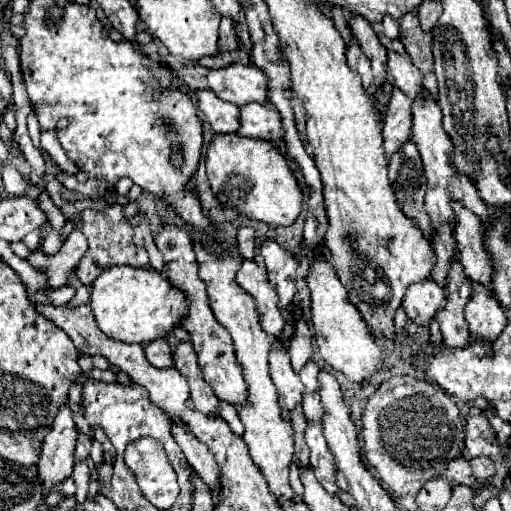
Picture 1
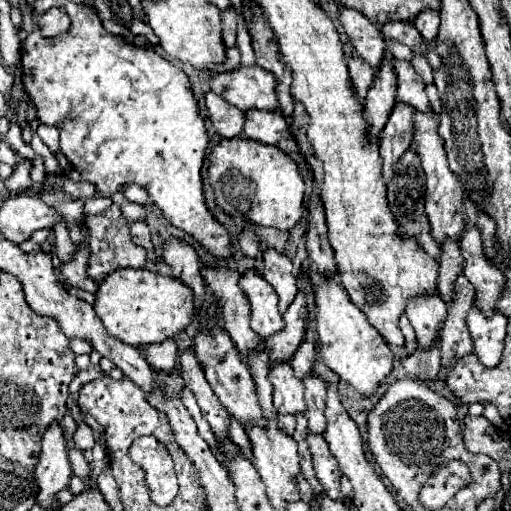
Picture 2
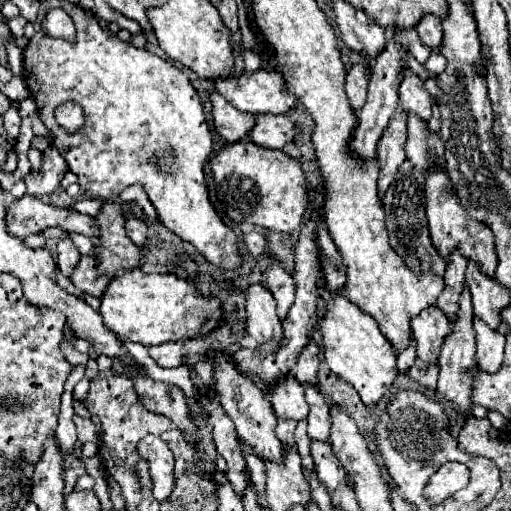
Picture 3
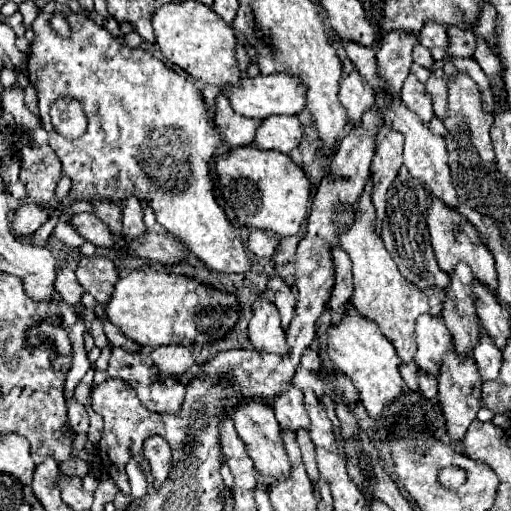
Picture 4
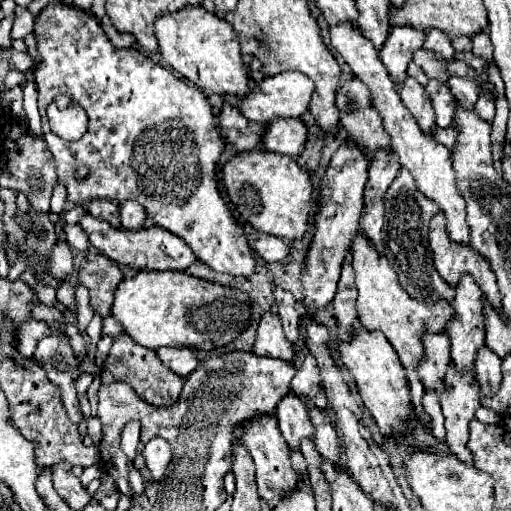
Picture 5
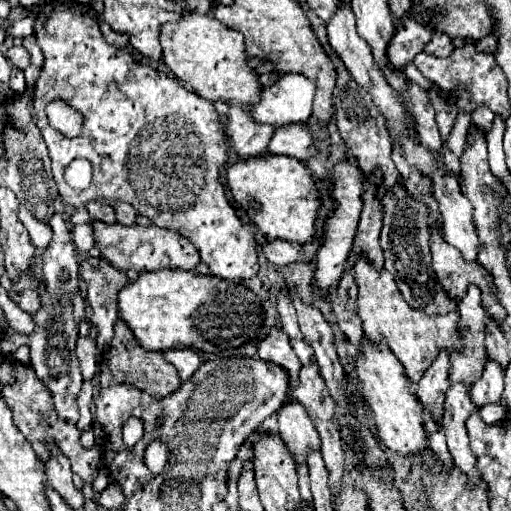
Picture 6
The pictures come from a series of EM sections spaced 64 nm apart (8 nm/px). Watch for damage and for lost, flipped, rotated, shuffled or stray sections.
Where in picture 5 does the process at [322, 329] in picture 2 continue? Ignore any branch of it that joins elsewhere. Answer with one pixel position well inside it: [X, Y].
[381, 380]

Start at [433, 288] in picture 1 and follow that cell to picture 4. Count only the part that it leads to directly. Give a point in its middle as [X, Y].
[433, 339]

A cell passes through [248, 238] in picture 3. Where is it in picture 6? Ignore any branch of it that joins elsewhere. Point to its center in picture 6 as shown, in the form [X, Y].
[278, 253]

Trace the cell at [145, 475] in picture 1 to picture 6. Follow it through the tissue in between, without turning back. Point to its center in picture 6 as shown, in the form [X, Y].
[157, 453]

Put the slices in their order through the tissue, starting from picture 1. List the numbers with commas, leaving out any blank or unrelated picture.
1, 2, 3, 4, 5, 6

